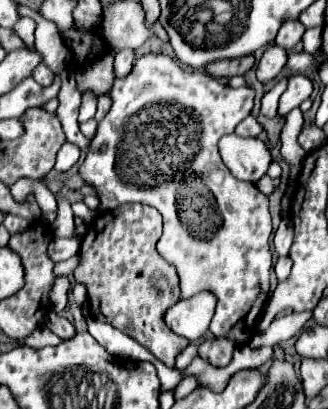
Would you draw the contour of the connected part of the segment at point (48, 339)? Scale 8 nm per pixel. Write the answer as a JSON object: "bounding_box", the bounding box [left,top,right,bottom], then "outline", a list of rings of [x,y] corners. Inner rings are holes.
{"bounding_box":[23,326,61,348],"outline":[[[39,326],[35,328],[35,332],[31,332],[25,340],[23,340],[27,346],[33,346],[33,348],[43,348],[43,346],[55,346],[61,342],[59,336],[55,336],[47,326]]]}

